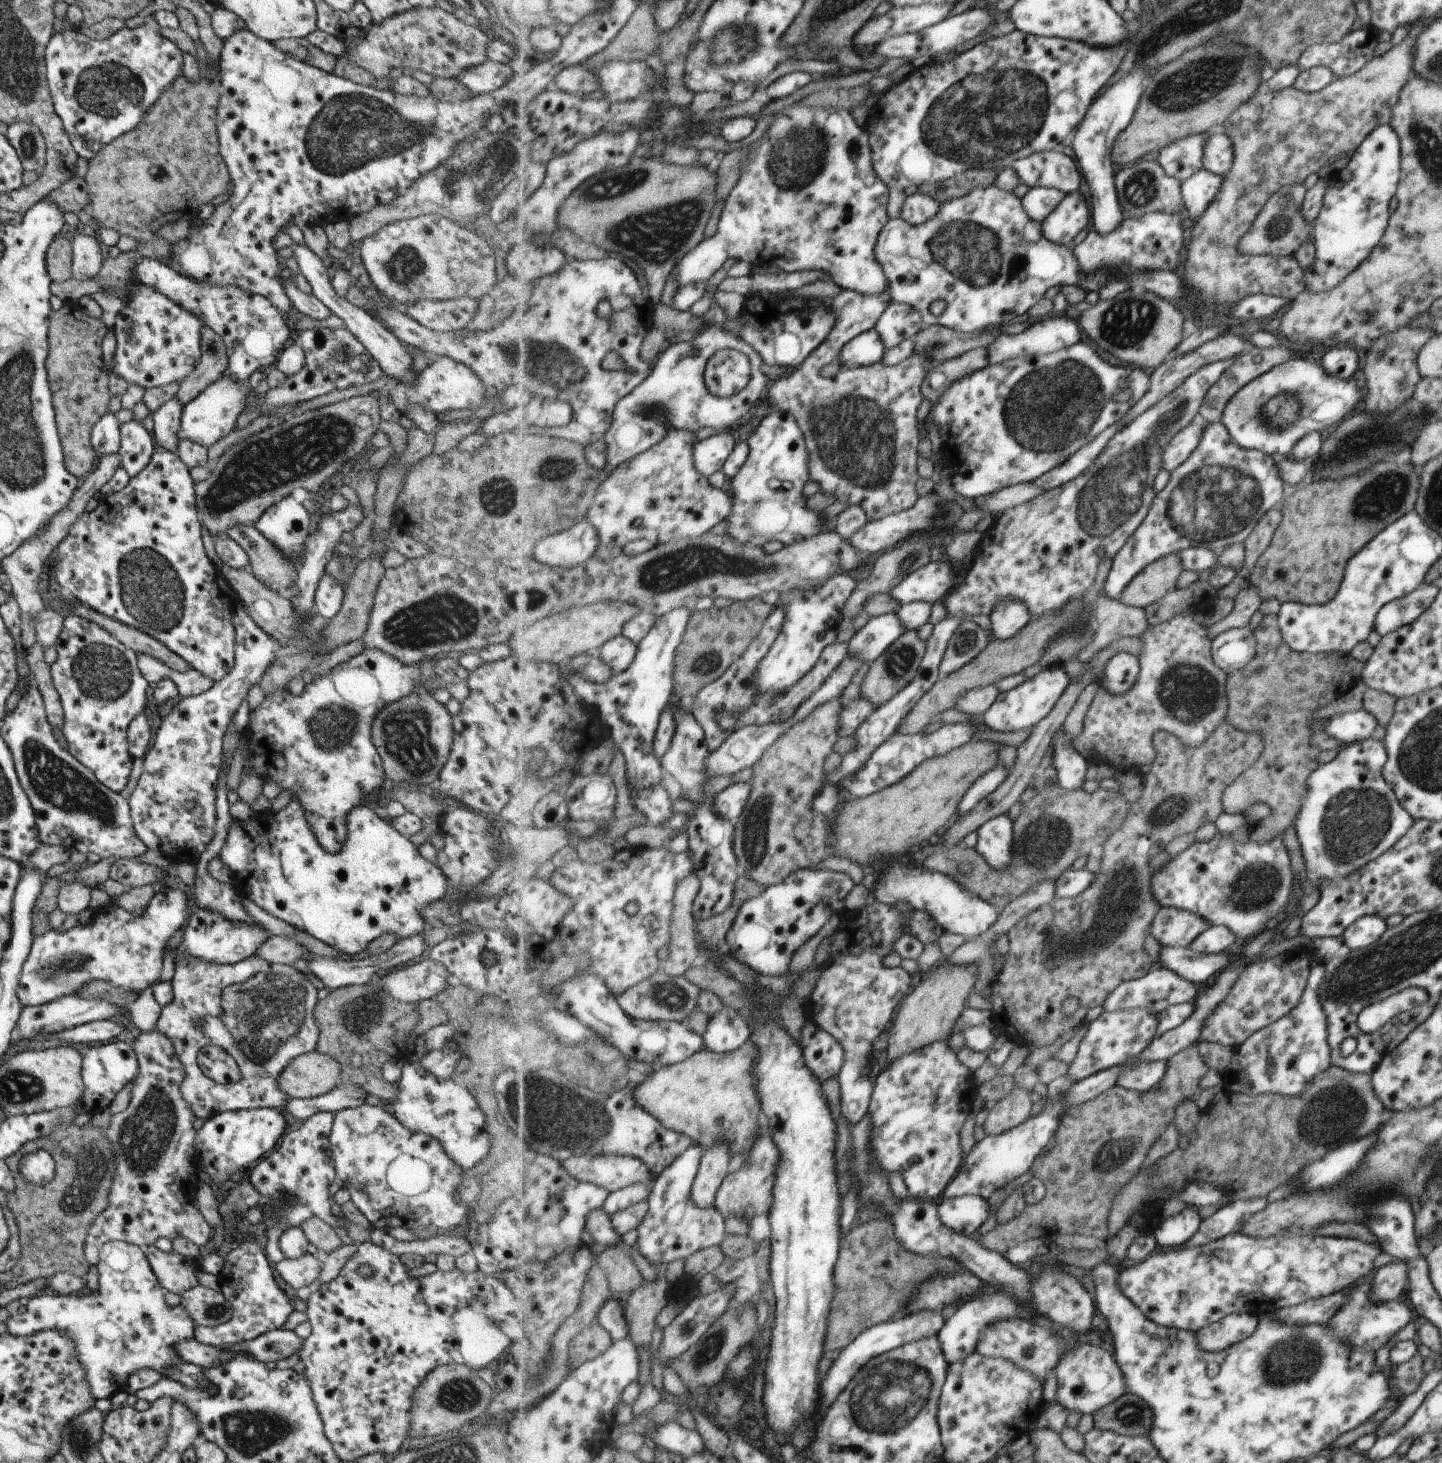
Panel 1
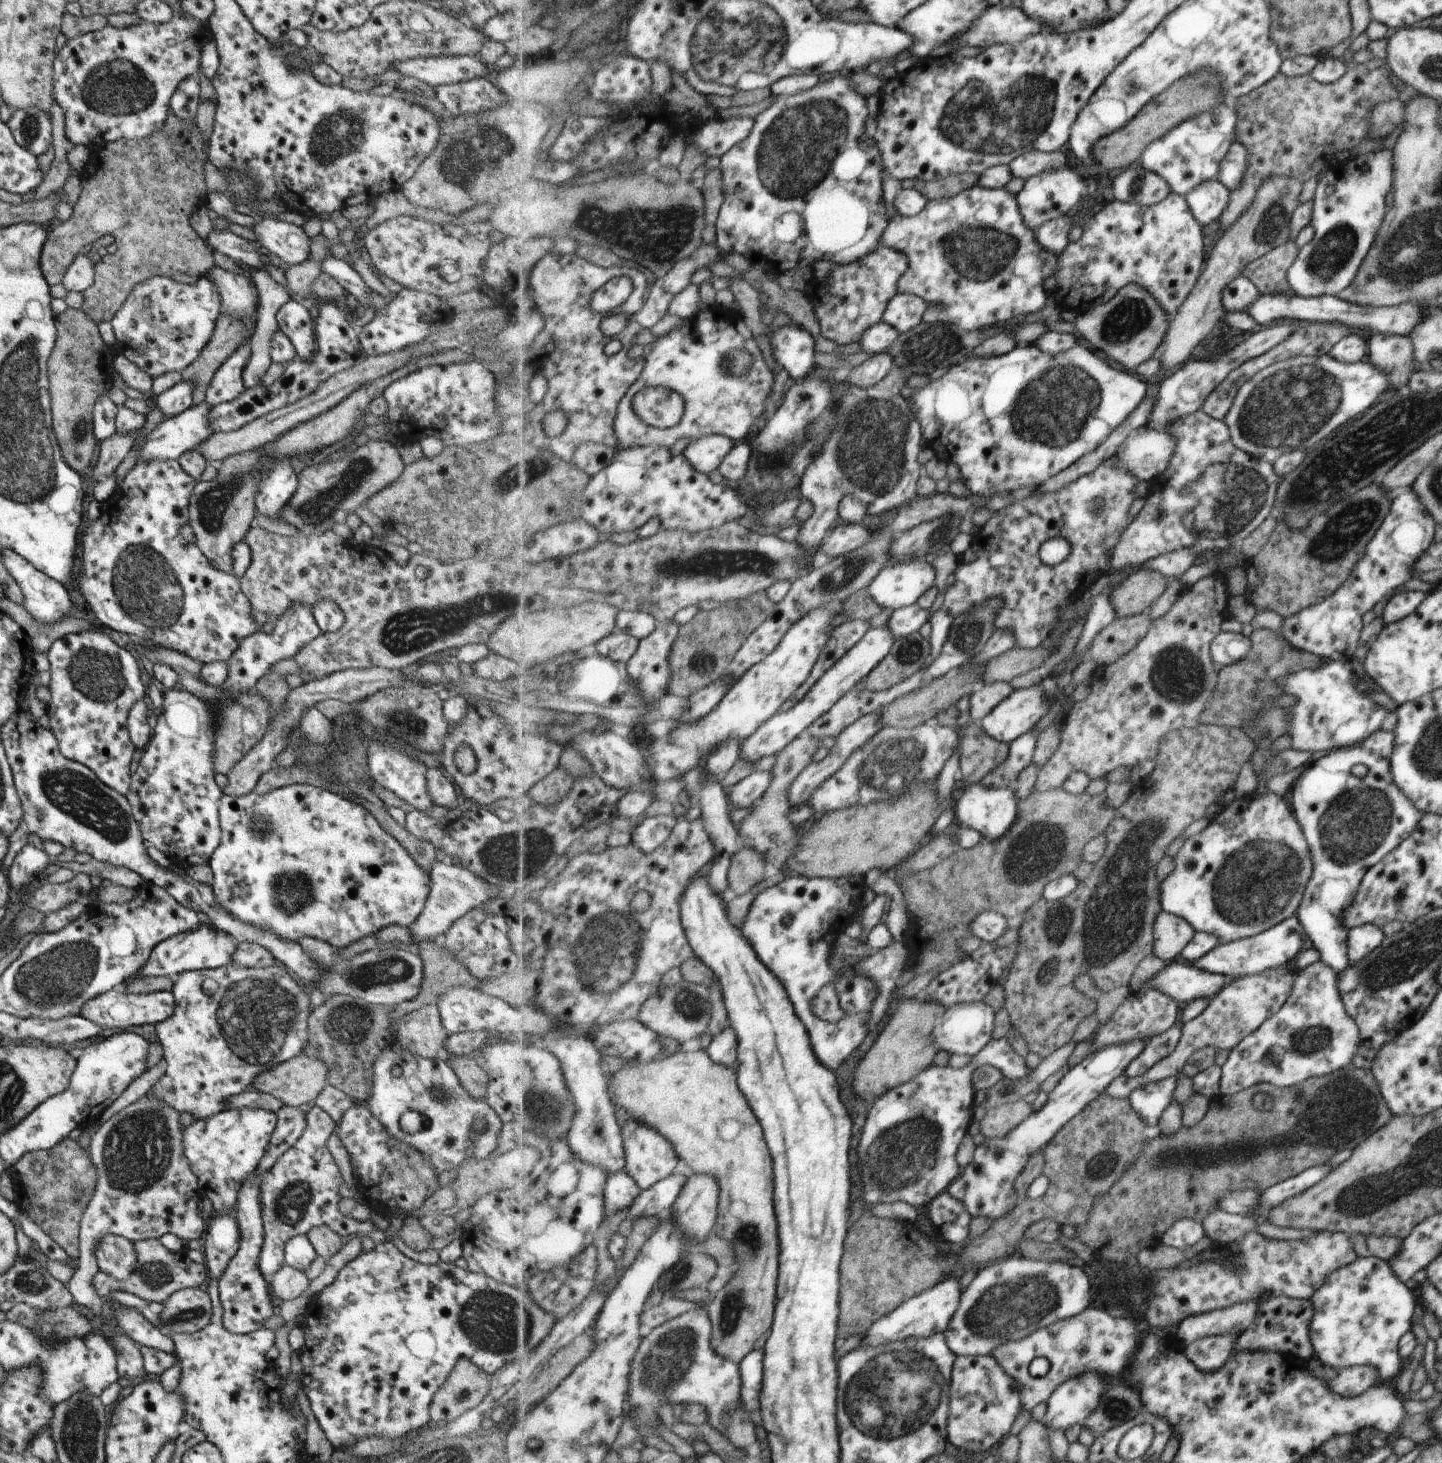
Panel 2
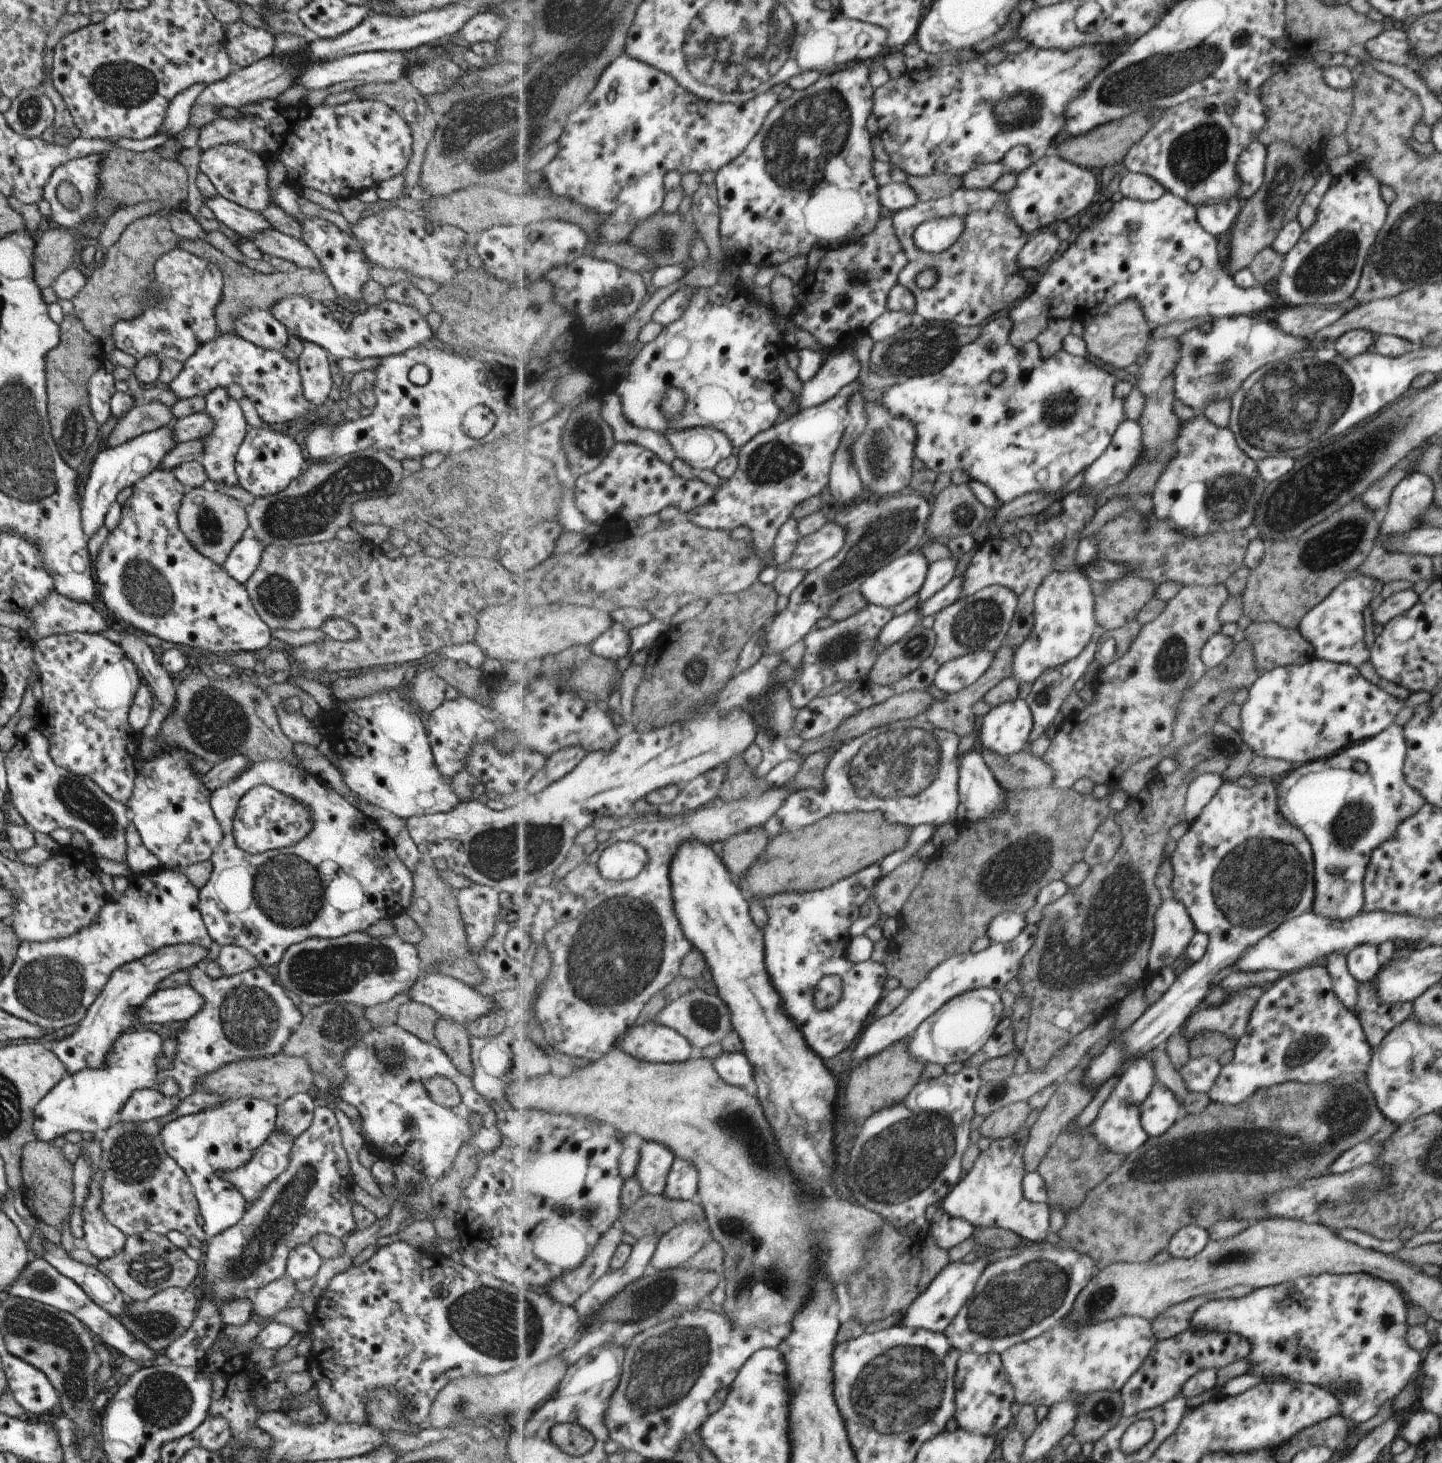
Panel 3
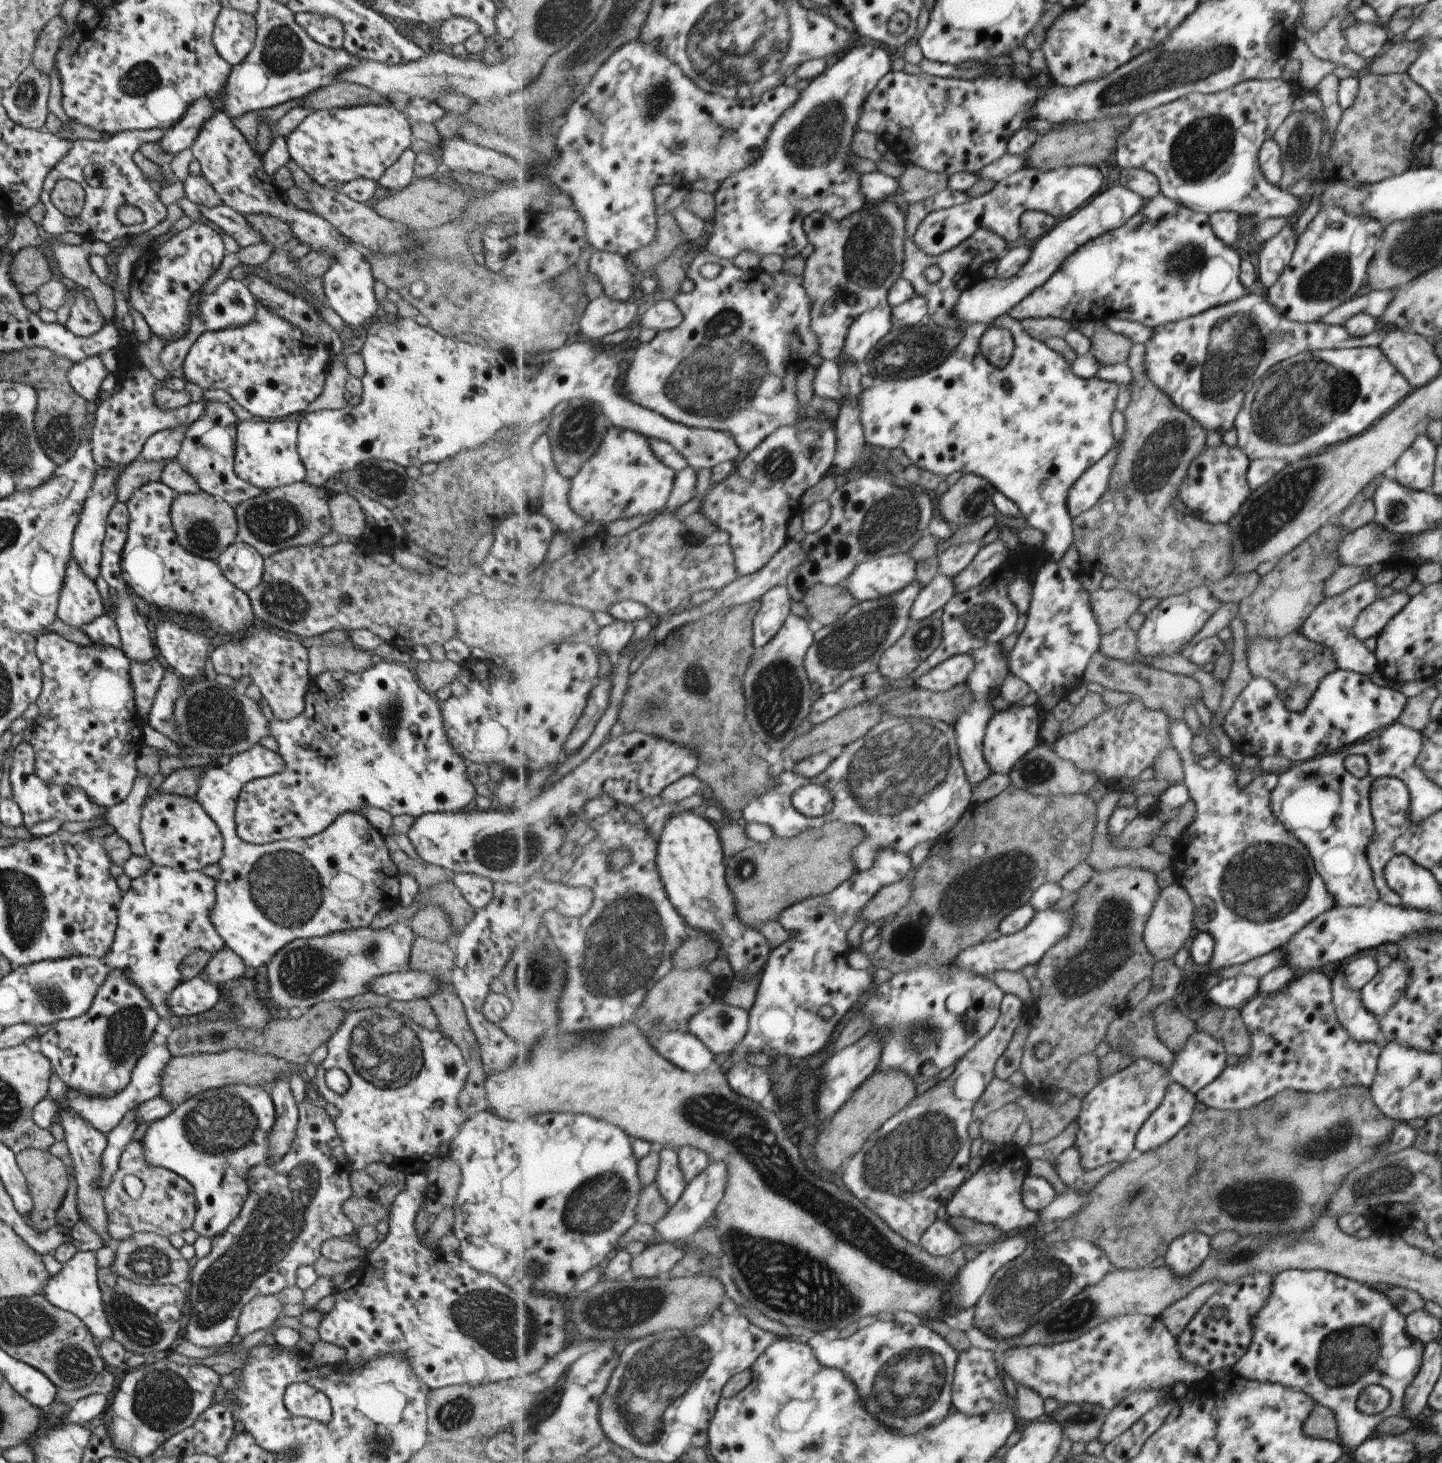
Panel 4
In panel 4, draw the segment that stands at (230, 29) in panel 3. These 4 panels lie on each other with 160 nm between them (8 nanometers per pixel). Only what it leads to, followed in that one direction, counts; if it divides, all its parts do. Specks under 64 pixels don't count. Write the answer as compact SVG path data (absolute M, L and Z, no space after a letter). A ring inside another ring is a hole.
M223 7L218 12L212 32L217 54L231 66L239 64L249 54L256 37L253 15Z

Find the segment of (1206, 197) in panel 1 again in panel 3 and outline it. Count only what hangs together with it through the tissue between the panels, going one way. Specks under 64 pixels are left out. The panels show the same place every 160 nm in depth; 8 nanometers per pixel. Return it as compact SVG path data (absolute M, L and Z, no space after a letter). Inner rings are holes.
M1227 199L1220 203L1205 203L1196 206L1196 220L1213 236L1219 236L1229 230L1231 222L1235 222L1239 214L1240 201Z

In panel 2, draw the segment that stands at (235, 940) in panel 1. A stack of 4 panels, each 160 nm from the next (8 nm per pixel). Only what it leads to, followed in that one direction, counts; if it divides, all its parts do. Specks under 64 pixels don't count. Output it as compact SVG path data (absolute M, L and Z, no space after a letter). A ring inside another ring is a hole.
M201 923L195 930L170 936L156 944L138 974L134 975L129 982L125 982L125 984L121 984L119 987L130 983L135 977L155 976L173 978L174 975L183 971L222 967L231 961L231 955L235 952L236 948L237 942L231 935Z

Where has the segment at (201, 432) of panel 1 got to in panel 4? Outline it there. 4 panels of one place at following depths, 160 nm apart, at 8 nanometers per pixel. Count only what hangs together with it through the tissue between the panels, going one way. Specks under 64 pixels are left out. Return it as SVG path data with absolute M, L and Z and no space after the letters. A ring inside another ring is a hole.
M126 466L120 467L97 467L91 488L88 495L85 497L84 503L81 507L81 512L78 516L77 524L72 532L71 543L71 557L74 558L74 562L78 564L78 567L84 572L84 575L95 580L98 575L100 567L100 546L104 537L105 521L113 504L117 504L115 483L117 477Z

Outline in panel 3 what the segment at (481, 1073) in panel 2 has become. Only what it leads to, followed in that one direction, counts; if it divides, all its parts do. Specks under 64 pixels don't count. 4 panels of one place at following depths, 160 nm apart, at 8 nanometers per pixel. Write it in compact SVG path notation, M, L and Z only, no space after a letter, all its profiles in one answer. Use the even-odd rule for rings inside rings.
M438 1016L433 1026L435 1042L448 1056L453 1068L466 1077L472 1078L470 1044L466 1026Z

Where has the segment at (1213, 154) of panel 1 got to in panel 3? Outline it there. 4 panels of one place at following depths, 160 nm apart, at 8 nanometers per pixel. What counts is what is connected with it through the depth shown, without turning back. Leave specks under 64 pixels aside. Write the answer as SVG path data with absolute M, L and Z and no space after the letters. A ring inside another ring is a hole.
M1253 140L1239 156L1237 172L1240 178L1240 200L1249 198L1264 178L1267 150L1259 141Z

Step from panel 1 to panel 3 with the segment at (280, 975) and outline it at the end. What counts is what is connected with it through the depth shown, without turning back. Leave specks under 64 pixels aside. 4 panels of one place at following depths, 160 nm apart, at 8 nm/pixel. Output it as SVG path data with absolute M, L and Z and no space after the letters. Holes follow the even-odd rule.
M200 966L191 967L188 970L188 984L203 999L201 1008L195 1015L184 1020L183 1026L175 1039L176 1051L171 1058L171 1068L159 1069L155 1078L159 1082L168 1076L175 1079L179 1085L179 1092L175 1097L165 1097L154 1088L142 1088L134 1090L120 1108L117 1114L117 1121L126 1123L141 1123L149 1119L155 1119L169 1112L176 1110L178 1103L187 1098L191 1093L198 1090L198 1083L205 1075L215 1072L218 1068L240 1061L243 1059L258 1059L270 1057L281 1053L283 1045L290 1037L290 1034L298 1027L302 1015L297 1011L297 1003L290 999L281 983L269 975L263 968L257 967L234 975L221 975L220 978L212 980L207 977Z

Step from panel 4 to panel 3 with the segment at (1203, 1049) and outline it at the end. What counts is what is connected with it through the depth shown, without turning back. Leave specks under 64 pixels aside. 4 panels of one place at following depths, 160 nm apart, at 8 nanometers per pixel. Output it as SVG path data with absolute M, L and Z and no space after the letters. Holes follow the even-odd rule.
M1211 1057L1189 1058L1180 1073L1188 1092L1207 1093L1220 1074L1220 1066Z

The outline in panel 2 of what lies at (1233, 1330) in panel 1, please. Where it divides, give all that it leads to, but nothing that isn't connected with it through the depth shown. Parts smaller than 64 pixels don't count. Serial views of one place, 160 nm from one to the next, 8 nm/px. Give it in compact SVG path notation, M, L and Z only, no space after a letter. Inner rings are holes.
M1237 1333L1206 1336L1183 1346L1183 1353L1197 1369L1211 1375L1227 1362L1238 1336Z

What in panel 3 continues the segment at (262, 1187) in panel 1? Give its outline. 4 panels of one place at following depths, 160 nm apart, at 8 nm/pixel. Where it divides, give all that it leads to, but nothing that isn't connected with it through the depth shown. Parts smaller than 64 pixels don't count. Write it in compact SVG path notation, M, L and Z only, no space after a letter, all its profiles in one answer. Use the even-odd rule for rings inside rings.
M317 1103L309 1128L292 1140L287 1166L265 1187L257 1200L247 1207L237 1224L205 1241L201 1272L193 1286L198 1300L207 1295L220 1312L220 1306L225 1301L250 1297L258 1288L285 1276L288 1252L298 1244L309 1242L313 1235L325 1233L339 1239L352 1233L356 1228L348 1200L352 1184L335 1116L331 1109Z

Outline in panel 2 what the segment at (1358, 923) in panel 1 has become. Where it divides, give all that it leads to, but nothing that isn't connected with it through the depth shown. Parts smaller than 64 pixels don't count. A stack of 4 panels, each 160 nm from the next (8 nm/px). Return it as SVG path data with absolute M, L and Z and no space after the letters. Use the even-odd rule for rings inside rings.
M1369 923L1347 930L1348 962L1354 963L1365 958L1375 947L1379 947L1384 940L1381 928Z

